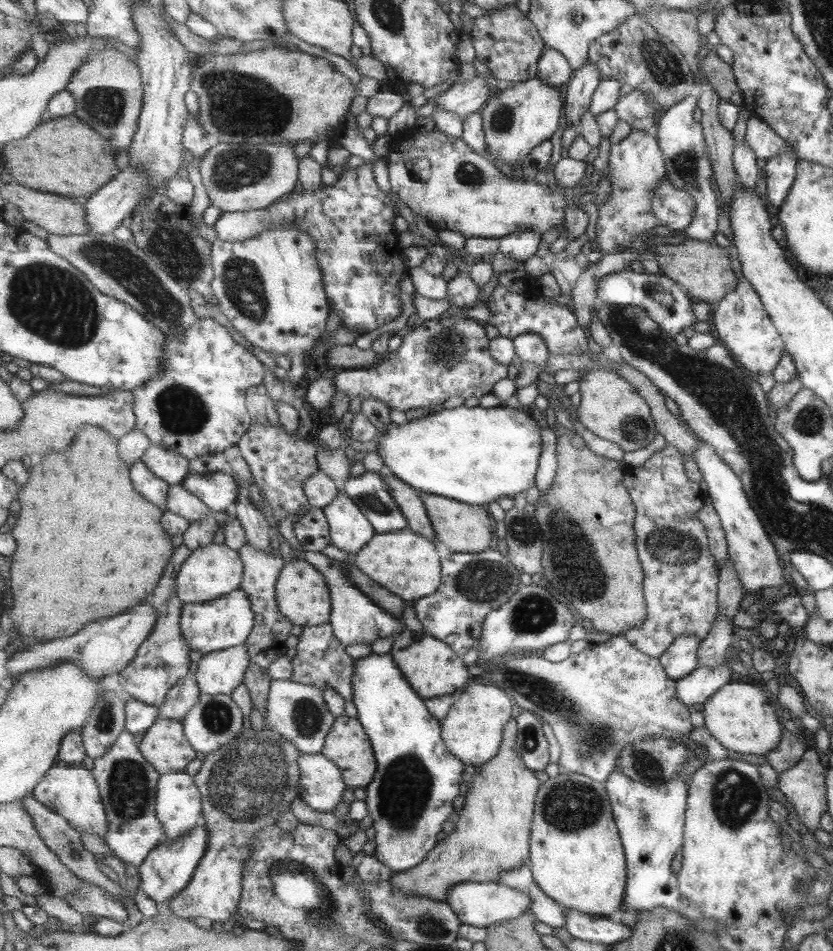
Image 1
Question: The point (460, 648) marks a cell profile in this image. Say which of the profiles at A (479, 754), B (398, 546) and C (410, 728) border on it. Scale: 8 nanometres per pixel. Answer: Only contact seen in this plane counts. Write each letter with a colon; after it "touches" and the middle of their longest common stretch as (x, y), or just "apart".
A: apart
B: touches (438, 587)
C: apart

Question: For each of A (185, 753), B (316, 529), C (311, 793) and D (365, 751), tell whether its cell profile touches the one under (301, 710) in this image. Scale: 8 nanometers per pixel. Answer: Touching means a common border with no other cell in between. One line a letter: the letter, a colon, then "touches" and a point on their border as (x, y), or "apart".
A: apart
B: apart
C: touches (312, 753)
D: touches (327, 734)

